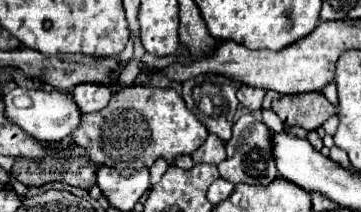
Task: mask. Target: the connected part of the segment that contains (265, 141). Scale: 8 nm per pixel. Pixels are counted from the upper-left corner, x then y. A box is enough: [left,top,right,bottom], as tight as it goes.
[218,114,278,184]

